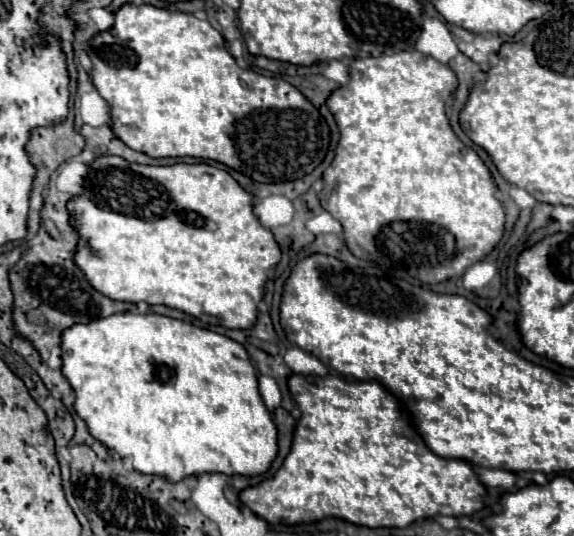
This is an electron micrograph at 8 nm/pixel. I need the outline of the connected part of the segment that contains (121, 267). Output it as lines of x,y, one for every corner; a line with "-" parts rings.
99,155
95,157
89,167
89,177
85,179
85,187
81,195
75,195
67,201
67,209
71,215
71,225
75,227
79,241
73,253
75,265
83,271
85,279
93,289
99,293
117,299
117,301
129,301
129,303
139,303
145,301
149,305
167,305
179,311
185,311
193,317
197,317
203,323
209,325
223,325
227,329
247,329
255,323
257,319
257,303
263,299
263,287
267,283
267,269
275,267
281,259
281,251
277,241
273,239
273,233
265,229
257,217
253,217
251,211
251,195
223,169
211,167
207,163
175,163
175,165
139,165
139,163
129,163
123,157
117,155

